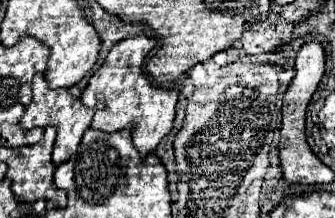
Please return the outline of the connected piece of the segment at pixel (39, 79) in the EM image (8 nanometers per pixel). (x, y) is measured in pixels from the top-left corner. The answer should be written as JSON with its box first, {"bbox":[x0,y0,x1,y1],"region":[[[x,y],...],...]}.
{"bbox":[20,74,94,166],"region":[[[36,74],[34,80],[32,80],[32,102],[28,104],[22,120],[20,120],[20,126],[22,128],[34,128],[34,126],[40,126],[40,128],[46,128],[46,126],[56,126],[58,130],[58,136],[56,136],[56,142],[54,142],[54,152],[52,152],[52,160],[56,166],[60,166],[62,162],[66,162],[78,148],[84,132],[90,128],[90,122],[92,122],[92,116],[94,116],[94,108],[84,108],[82,106],[82,100],[80,98],[74,98],[70,94],[70,90],[64,90],[64,88],[58,88],[58,90],[52,90],[44,78],[44,74]]]}

